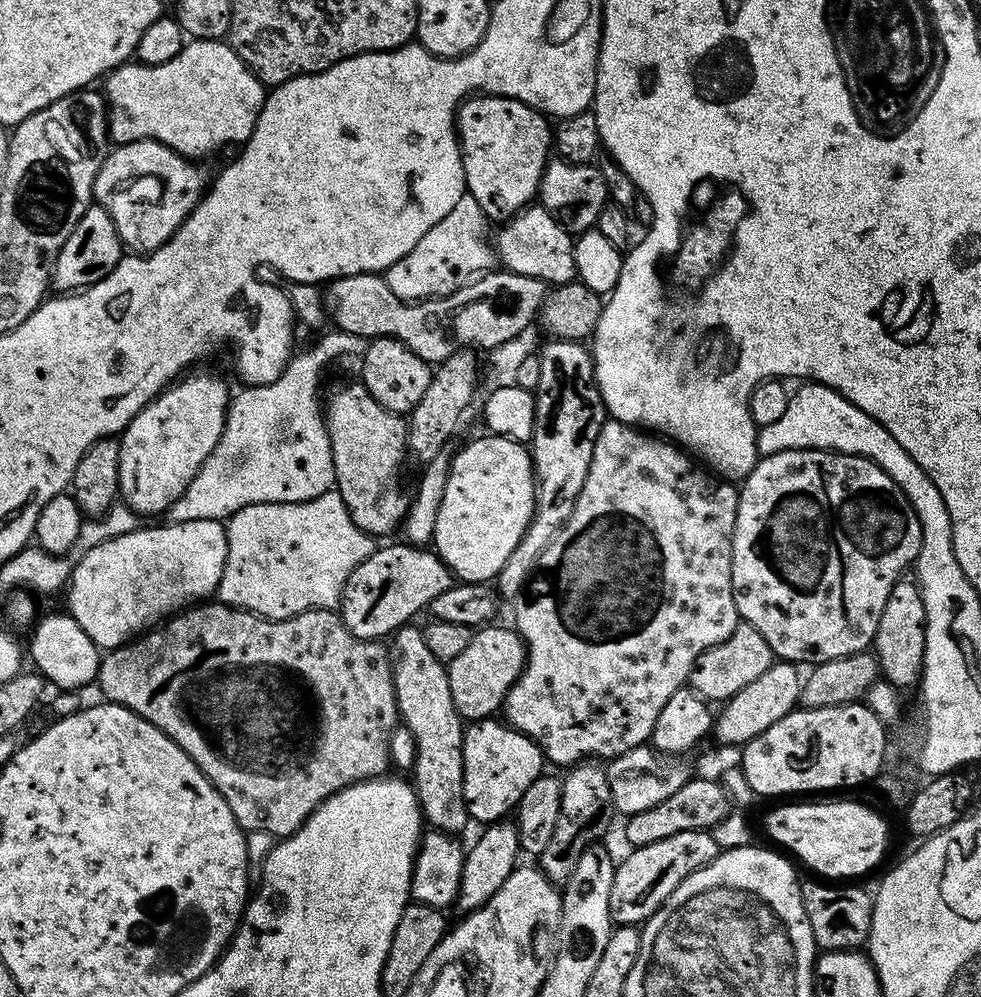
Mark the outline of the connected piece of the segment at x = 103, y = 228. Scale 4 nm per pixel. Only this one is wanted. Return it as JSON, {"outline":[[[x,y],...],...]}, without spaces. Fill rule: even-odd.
{"outline":[[[99,206],[88,209],[87,214],[74,226],[70,238],[66,238],[66,246],[56,259],[56,265],[52,268],[51,287],[60,294],[72,294],[77,290],[83,290],[90,284],[107,278],[118,266],[122,259],[122,245],[120,236],[116,233],[114,222],[110,214]]]}

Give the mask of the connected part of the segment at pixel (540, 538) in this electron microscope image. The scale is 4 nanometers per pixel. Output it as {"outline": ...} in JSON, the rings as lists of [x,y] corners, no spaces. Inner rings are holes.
{"outline":[[[549,339],[546,344],[548,345],[538,352],[541,374],[534,389],[536,417],[530,441],[532,474],[536,477],[536,508],[532,512],[532,521],[528,523],[524,536],[518,542],[518,546],[514,546],[514,554],[510,554],[510,558],[506,558],[506,566],[502,566],[500,575],[494,581],[495,591],[501,597],[503,595],[519,597],[525,591],[528,581],[535,573],[536,563],[542,550],[546,550],[546,546],[550,546],[552,539],[560,533],[560,527],[570,518],[570,514],[578,502],[578,494],[586,482],[586,474],[590,470],[594,442],[606,422],[606,411],[602,394],[596,384],[591,351],[579,340]]]}

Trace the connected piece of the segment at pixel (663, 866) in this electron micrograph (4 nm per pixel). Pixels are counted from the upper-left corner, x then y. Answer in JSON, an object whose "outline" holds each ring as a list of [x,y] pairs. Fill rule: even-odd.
{"outline":[[[690,830],[682,834],[670,834],[670,838],[662,838],[662,842],[654,842],[650,846],[632,848],[629,853],[624,861],[619,861],[616,864],[614,886],[610,886],[610,914],[612,915],[613,925],[616,926],[621,924],[643,925],[654,913],[659,912],[664,907],[666,898],[670,898],[670,894],[683,885],[689,872],[699,868],[707,869],[709,867],[708,863],[717,859],[718,847],[711,831]]]}

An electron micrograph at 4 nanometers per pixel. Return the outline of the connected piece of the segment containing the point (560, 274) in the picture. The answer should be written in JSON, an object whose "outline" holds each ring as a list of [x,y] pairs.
{"outline":[[[529,206],[523,212],[517,212],[501,227],[504,229],[501,230],[500,237],[494,240],[499,259],[500,256],[504,259],[503,267],[509,272],[543,280],[548,286],[573,283],[576,280],[572,253],[574,236],[563,227],[567,228],[553,213],[539,206]]]}

